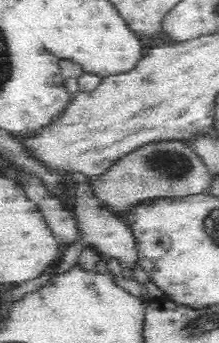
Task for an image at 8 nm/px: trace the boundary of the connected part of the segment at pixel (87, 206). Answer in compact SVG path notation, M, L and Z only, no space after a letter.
M71 174L68 177L73 180L74 184L78 186L75 195L77 202L75 204L74 216L77 220L78 229L80 230L79 239L77 242L85 245L87 248L95 250L103 259L109 260L117 258L117 262L127 268L133 270L133 266L139 264L138 243L133 234L132 228L123 220L118 220L117 216L107 211L101 204L101 201L95 199L93 190L87 189L88 176L84 174Z

